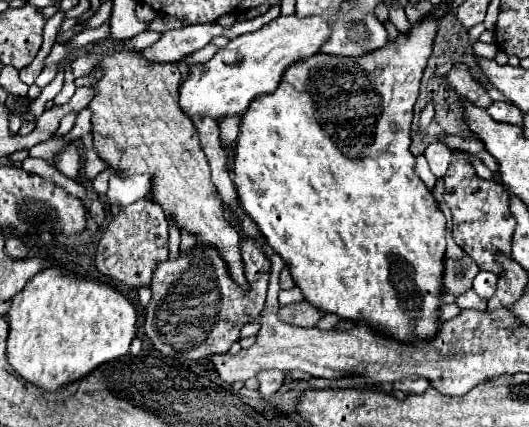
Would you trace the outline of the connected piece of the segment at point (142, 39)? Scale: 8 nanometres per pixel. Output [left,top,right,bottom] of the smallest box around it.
[127,32,159,50]

